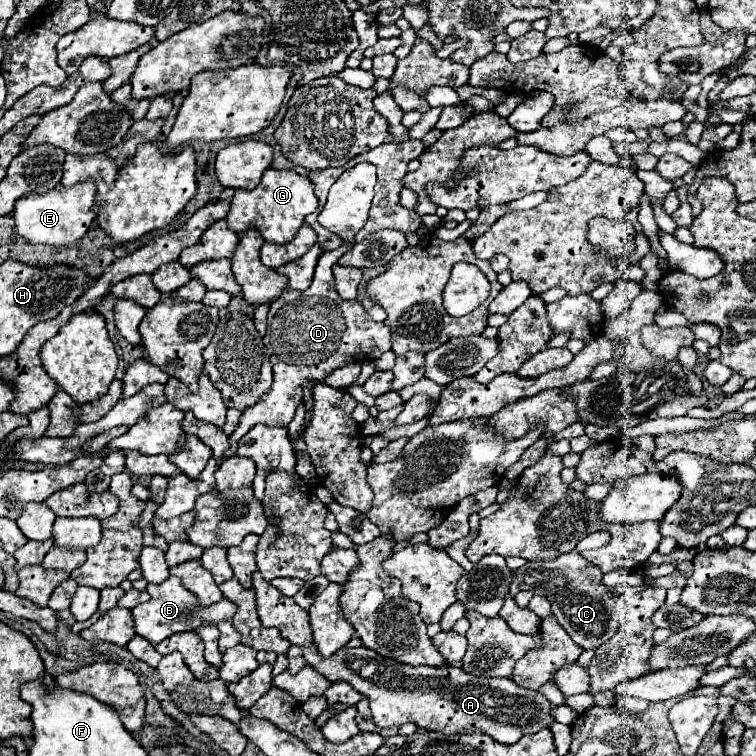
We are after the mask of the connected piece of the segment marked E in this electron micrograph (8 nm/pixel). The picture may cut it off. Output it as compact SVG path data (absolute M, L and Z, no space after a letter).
M83 181L71 187L55 187L47 193L27 193L15 203L15 231L29 243L45 245L71 245L79 241L93 225L95 213L95 181Z

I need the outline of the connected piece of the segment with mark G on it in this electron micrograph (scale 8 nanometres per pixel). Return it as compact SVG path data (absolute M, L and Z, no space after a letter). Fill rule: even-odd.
M267 169L263 173L261 183L255 189L235 191L235 195L231 197L231 209L227 215L227 223L229 223L229 229L235 233L257 229L263 235L263 239L269 243L289 243L295 237L297 229L303 225L305 217L317 211L317 207L319 207L319 201L307 177L299 175L297 171Z

